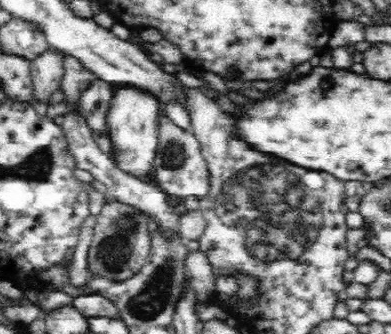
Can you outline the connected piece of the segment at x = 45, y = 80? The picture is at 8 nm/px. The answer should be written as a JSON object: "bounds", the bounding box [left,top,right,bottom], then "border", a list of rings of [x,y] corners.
{"bounds":[30,47,64,103],"border":[[[48,47],[30,61],[34,98],[47,103],[50,95],[59,90],[64,74],[63,52]]]}

